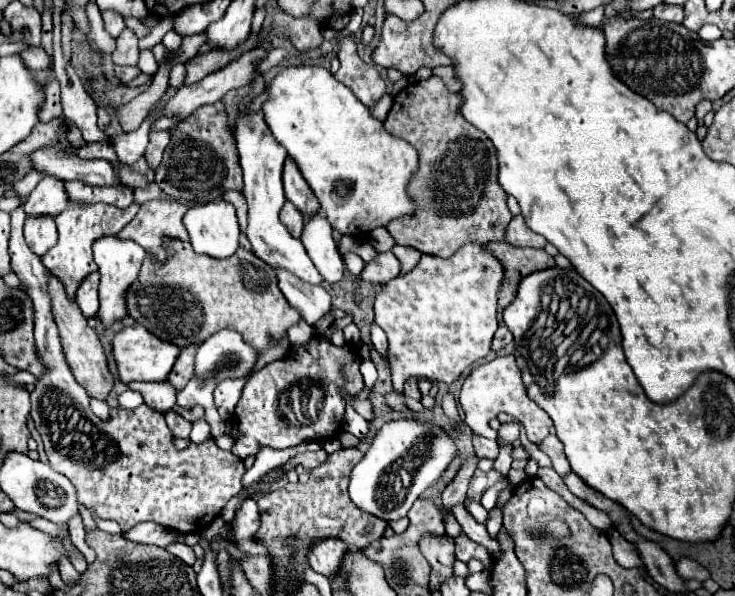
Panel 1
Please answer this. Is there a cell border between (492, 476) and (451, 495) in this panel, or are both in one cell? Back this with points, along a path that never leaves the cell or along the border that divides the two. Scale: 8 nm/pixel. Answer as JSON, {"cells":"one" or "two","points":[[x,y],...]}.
{"cells":"two","points":[[467,498],[467,492],[469,489],[471,478],[473,477],[474,471],[476,471],[476,469],[478,468]]}

